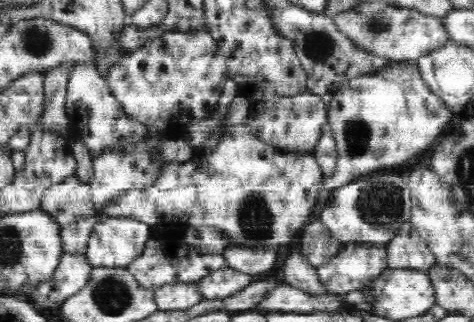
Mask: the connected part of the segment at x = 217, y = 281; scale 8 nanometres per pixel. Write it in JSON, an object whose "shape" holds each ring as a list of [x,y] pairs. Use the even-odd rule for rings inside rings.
{"shape":[[[224,268],[212,271],[195,283],[204,299],[214,300],[226,299],[229,296],[235,295],[236,292],[240,292],[240,290],[246,288],[254,280],[256,278],[252,274],[248,276],[248,274],[238,272],[233,268]]]}

